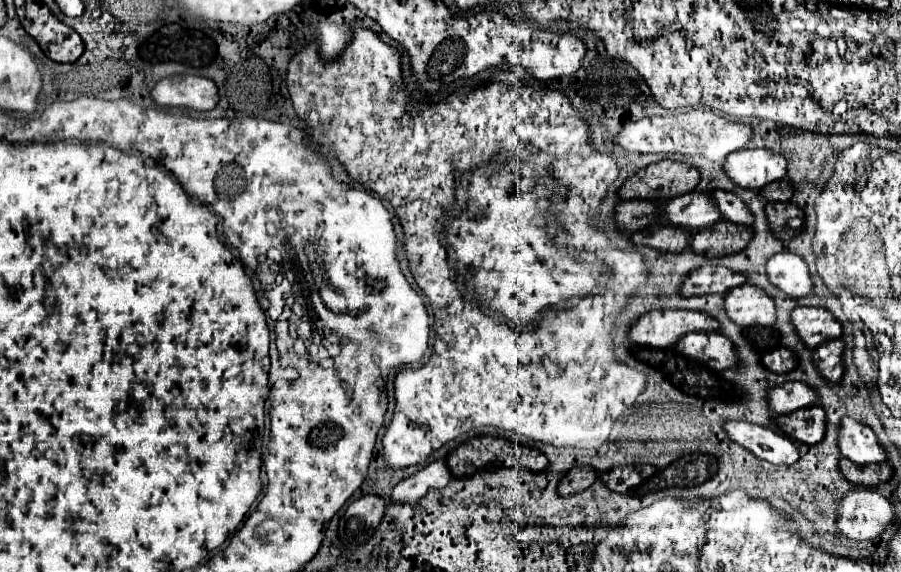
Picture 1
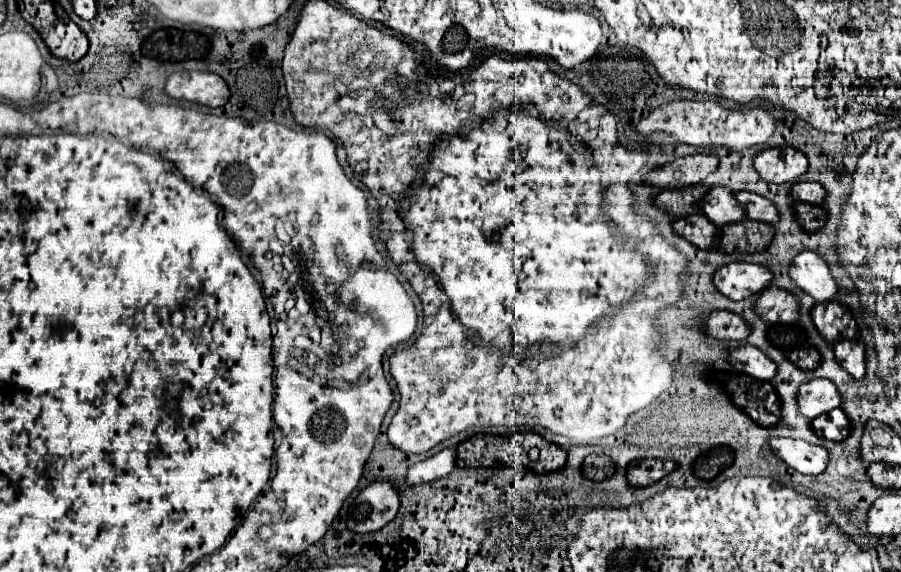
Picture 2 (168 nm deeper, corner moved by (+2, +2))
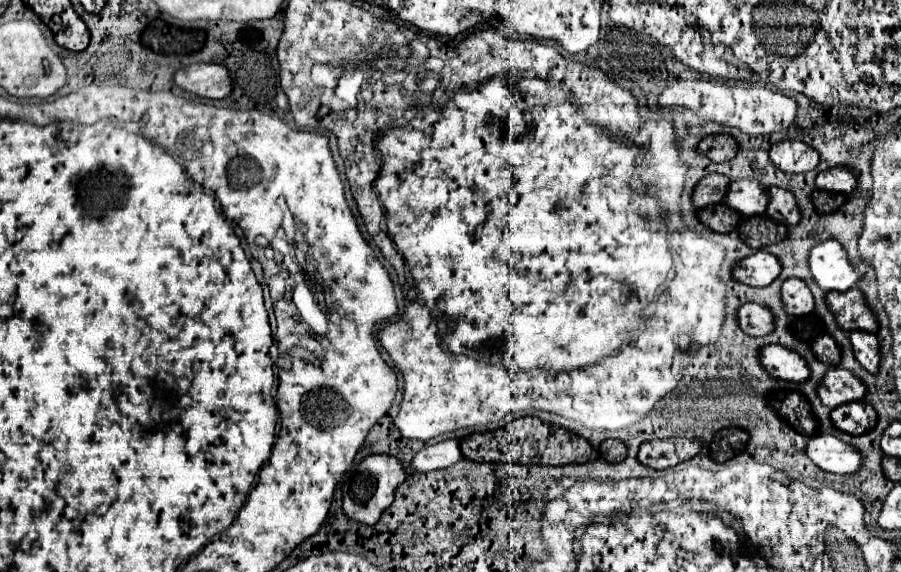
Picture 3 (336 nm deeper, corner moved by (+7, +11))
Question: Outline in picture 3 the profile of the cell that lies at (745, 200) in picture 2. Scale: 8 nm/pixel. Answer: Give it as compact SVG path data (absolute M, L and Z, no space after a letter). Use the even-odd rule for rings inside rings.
M773 186L771 188L771 200L767 206L767 216L771 216L773 220L777 220L781 224L787 224L787 226L799 224L801 212L799 212L795 196L783 188Z

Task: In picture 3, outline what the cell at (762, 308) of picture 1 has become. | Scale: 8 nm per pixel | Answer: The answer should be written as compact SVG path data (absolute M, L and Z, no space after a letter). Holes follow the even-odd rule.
M799 278L785 280L781 294L783 294L783 304L785 304L787 312L793 316L805 316L805 314L813 312L813 308L815 308L815 300L813 300L811 290Z

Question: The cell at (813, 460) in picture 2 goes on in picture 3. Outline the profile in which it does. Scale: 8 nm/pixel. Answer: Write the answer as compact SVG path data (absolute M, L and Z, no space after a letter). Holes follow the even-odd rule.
M829 434L811 436L807 440L805 452L825 472L853 474L859 472L863 466L863 456L857 448Z

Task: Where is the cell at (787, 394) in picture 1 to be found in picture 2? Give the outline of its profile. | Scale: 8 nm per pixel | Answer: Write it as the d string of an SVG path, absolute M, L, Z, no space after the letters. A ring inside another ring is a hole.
M812 379L798 387L798 409L804 417L812 419L820 413L828 413L840 405L840 393L828 379Z

